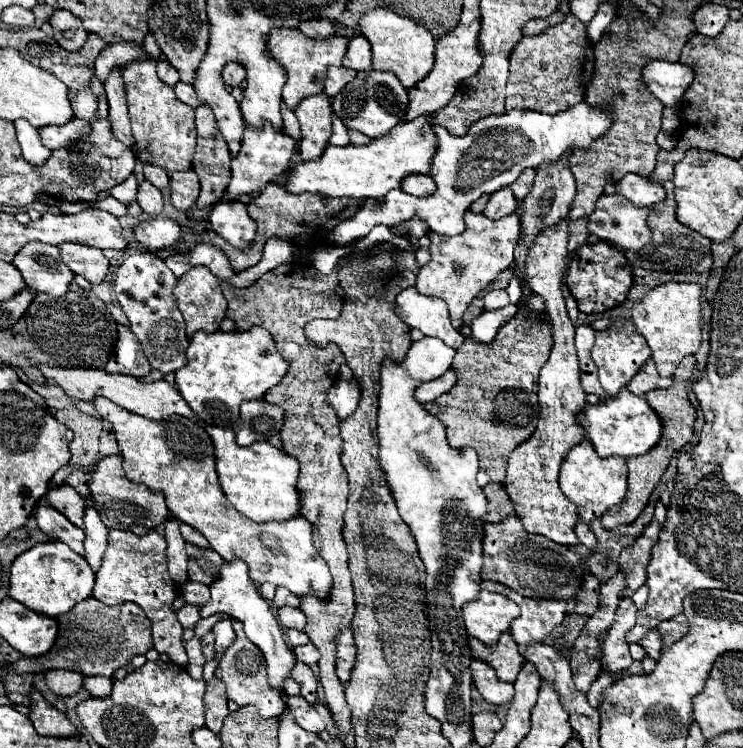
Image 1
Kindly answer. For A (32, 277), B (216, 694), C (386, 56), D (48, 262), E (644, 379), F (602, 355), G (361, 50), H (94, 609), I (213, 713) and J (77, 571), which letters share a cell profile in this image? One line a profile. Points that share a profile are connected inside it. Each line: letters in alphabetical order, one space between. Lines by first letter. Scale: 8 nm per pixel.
A D
B I
C
E
F
G
H
J

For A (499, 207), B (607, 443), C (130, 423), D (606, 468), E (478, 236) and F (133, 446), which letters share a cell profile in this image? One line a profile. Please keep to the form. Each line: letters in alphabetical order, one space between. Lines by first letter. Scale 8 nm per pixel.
A
B
C F
D
E

